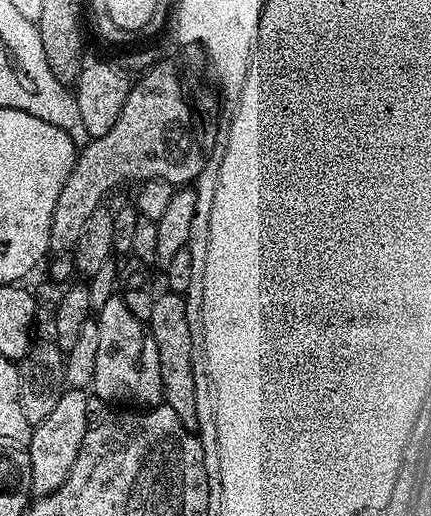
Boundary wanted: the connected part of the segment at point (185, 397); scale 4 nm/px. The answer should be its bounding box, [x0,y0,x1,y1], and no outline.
[148,291,199,431]

